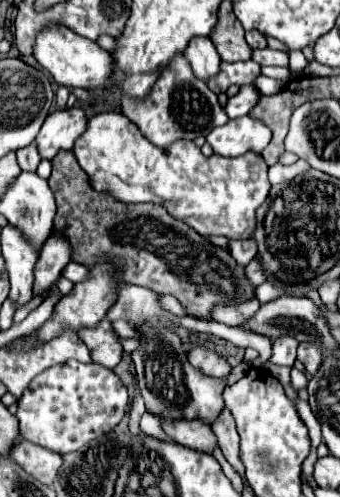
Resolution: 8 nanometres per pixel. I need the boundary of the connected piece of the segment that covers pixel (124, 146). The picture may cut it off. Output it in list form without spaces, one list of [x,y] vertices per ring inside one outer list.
[[[115,111],[91,117],[85,133],[75,141],[73,153],[81,169],[91,177],[95,191],[109,191],[125,203],[161,203],[175,219],[185,221],[201,235],[249,239],[251,229],[255,229],[255,209],[271,189],[267,165],[259,153],[249,151],[233,159],[203,157],[193,141],[177,141],[167,149],[159,149],[139,133],[135,123]]]

